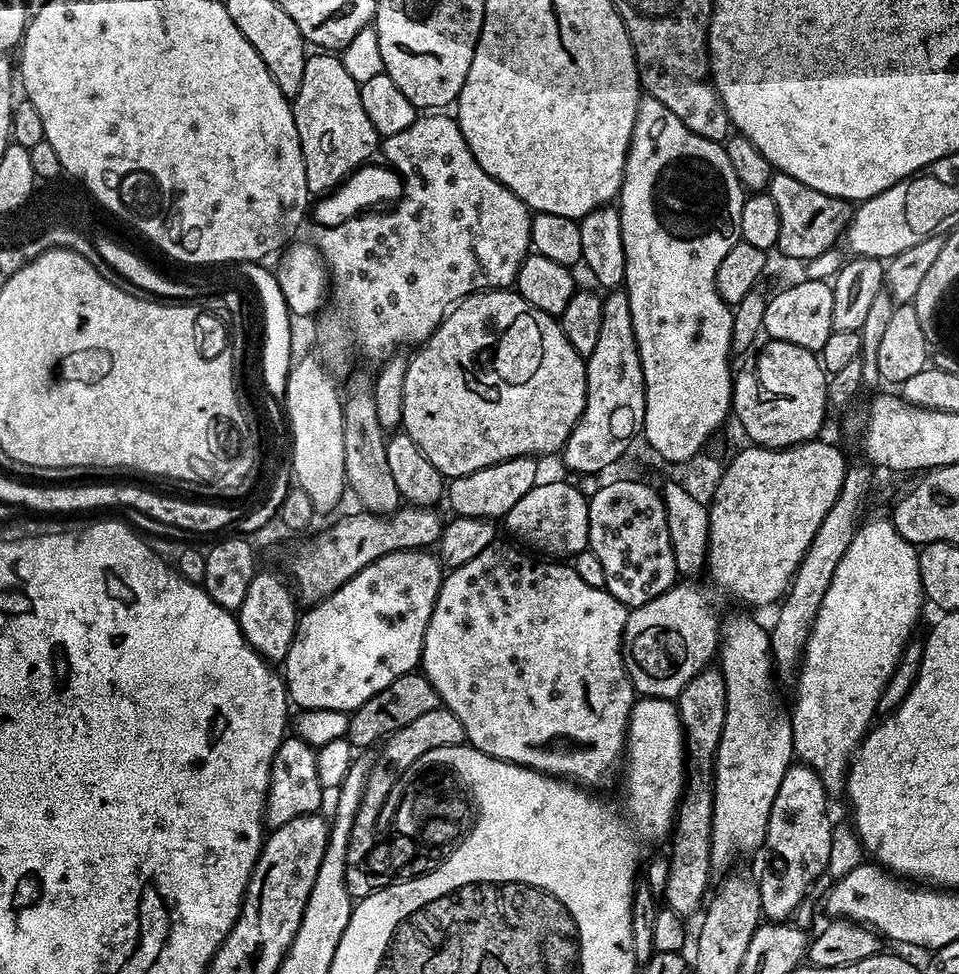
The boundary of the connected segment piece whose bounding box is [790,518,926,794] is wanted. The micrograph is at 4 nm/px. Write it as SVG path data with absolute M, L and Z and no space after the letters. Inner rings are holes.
M865 519L856 529L846 554L842 554L838 570L834 570L826 598L822 598L822 606L816 615L812 633L808 635L804 659L798 669L800 681L796 684L796 705L790 708L792 751L820 775L829 793L845 791L848 765L873 723L872 715L877 715L882 690L892 677L904 647L913 639L915 632L912 631L923 608L926 608L926 601L917 545L902 538L891 519Z

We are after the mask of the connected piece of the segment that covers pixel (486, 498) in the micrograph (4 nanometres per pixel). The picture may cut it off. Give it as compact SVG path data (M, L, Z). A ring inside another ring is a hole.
M519 456L498 462L494 466L486 466L482 470L474 470L474 474L453 476L446 484L446 500L452 503L452 512L458 516L482 518L493 522L504 518L511 507L524 494L538 483L540 468L530 456Z

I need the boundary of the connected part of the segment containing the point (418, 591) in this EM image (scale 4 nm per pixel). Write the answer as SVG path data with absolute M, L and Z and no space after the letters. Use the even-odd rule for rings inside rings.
M402 550L358 570L334 594L311 605L296 621L296 633L282 662L289 701L297 709L351 713L402 674L417 671L426 626L446 569L435 551Z

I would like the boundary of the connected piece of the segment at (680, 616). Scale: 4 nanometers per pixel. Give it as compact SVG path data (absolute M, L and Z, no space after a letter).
M680 582L658 598L631 609L624 627L624 665L641 697L675 701L697 672L717 655L721 617L696 582Z

